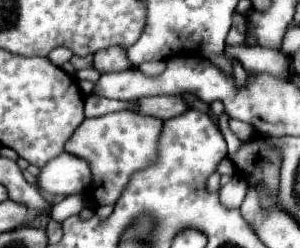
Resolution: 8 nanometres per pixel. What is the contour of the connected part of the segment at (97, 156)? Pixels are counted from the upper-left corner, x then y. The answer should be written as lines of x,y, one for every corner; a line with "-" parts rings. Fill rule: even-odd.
112,112
100,118
86,118
66,142
66,152
86,158
94,170
94,178
88,196
98,204
114,204
130,178
156,164
158,160
158,140
164,128
164,120
156,116
144,116
138,112

